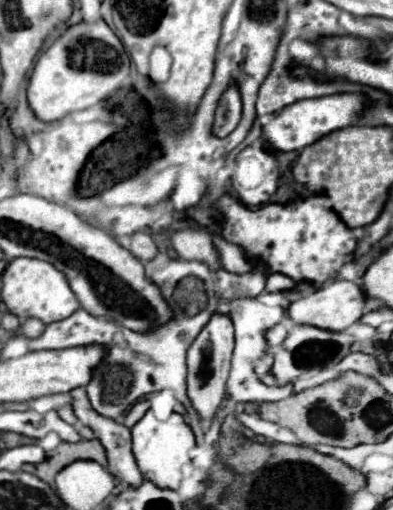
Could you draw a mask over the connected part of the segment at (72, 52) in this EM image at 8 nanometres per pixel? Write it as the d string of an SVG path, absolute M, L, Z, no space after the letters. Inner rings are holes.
M78 22L66 28L66 32L38 56L26 88L28 106L38 120L54 122L70 112L104 102L120 88L128 74L130 58L106 22Z

